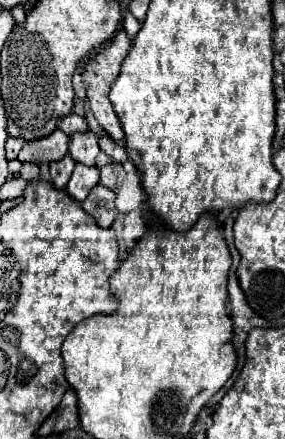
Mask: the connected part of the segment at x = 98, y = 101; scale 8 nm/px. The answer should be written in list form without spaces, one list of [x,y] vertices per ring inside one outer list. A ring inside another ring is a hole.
[[[124,29],[116,31],[114,39],[108,41],[106,45],[102,45],[102,47],[86,61],[84,71],[82,71],[82,81],[84,81],[84,89],[86,89],[86,97],[88,97],[90,109],[92,109],[92,113],[96,115],[96,119],[100,121],[100,125],[104,127],[104,131],[106,131],[114,141],[122,141],[122,139],[124,139],[124,129],[122,129],[122,125],[120,125],[120,119],[116,117],[114,105],[112,105],[110,99],[108,99],[108,91],[110,91],[110,85],[114,83],[114,79],[116,79],[118,73],[120,73],[120,65],[122,65],[124,57],[128,55],[130,45],[132,45],[132,41],[130,41],[128,33],[126,33]]]

